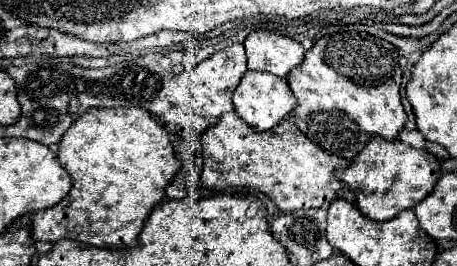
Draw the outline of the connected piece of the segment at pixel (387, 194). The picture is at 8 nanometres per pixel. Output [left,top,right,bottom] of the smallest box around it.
[339,135,439,221]

